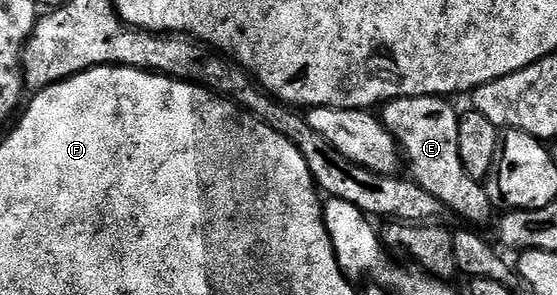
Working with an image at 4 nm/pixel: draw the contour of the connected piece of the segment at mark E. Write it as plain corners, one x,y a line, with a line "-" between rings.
400,97
386,101
379,116
389,134
397,140
407,169
409,165
408,176
423,187
423,191
431,191
446,210
451,209
462,217
465,220
462,222
482,227
494,220
495,202
488,188
467,175
467,167
463,167
463,159
459,155
461,118
458,110
453,110
449,103
444,97

